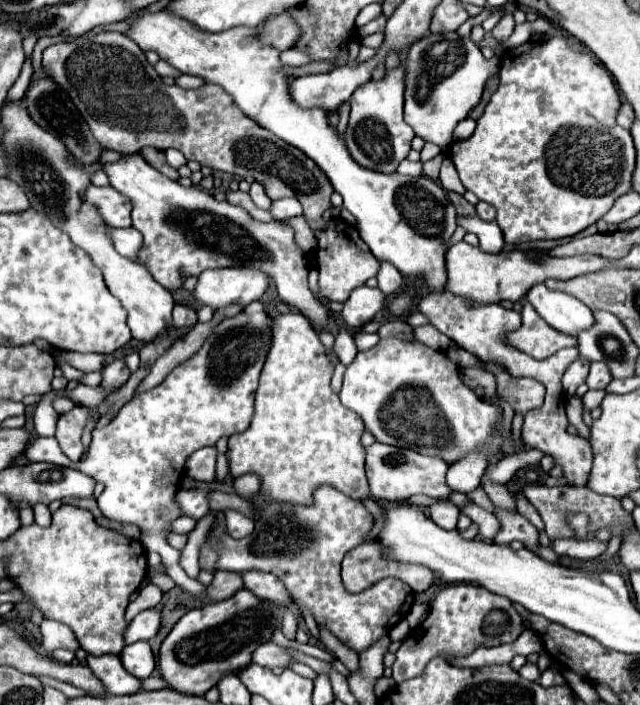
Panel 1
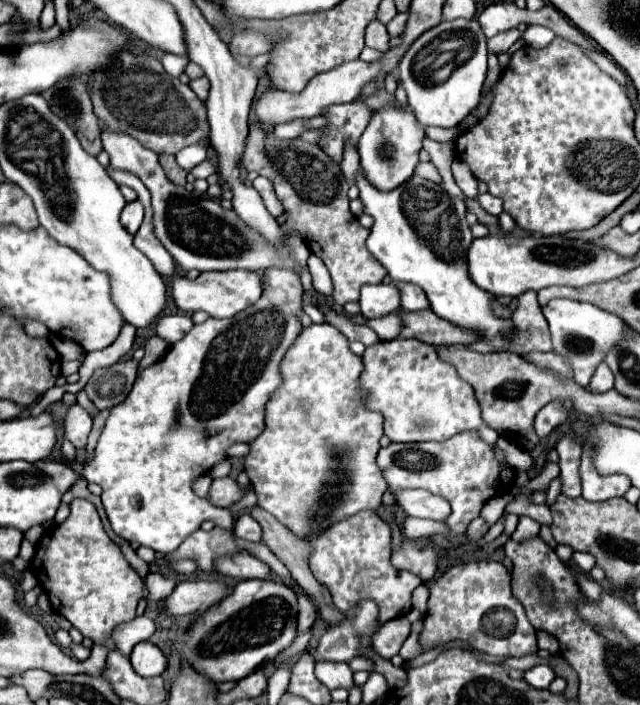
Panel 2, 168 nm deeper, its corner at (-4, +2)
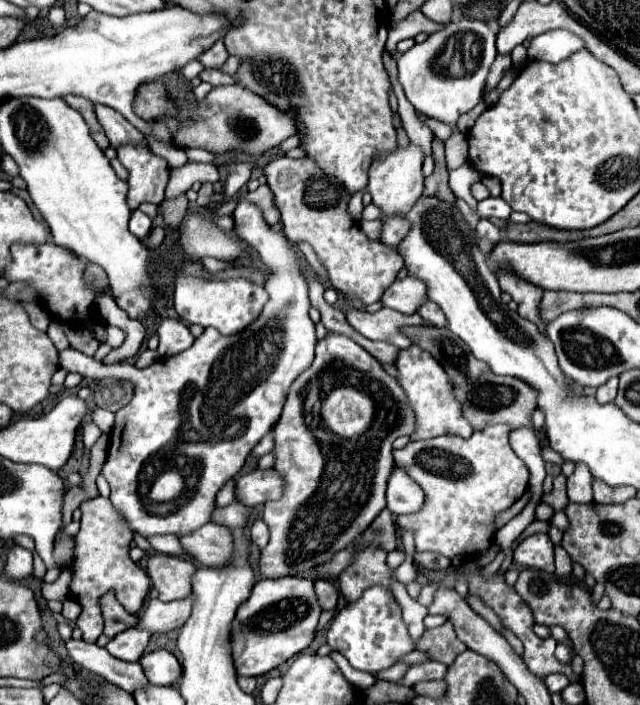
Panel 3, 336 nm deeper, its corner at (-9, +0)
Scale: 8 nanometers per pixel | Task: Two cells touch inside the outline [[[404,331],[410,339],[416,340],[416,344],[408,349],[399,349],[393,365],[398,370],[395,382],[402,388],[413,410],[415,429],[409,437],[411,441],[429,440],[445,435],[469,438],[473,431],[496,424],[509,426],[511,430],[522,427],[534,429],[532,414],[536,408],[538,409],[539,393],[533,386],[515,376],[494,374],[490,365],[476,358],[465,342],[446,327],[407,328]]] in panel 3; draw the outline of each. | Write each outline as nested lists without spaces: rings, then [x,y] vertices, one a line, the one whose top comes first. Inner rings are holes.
[[[407,328],[404,330],[417,346],[427,350],[438,359],[453,384],[454,395],[462,403],[462,413],[470,421],[473,431],[487,426],[503,424],[511,430],[532,427],[532,414],[538,409],[538,391],[518,377],[498,375],[492,372],[490,365],[479,360],[470,348],[456,334],[443,328]]]
[[[415,344],[408,349],[399,349],[393,365],[398,370],[395,382],[402,388],[413,410],[415,429],[409,437],[411,441],[429,440],[445,435],[469,438],[473,434],[470,421],[462,413],[462,403],[454,395],[450,377],[433,354]]]

